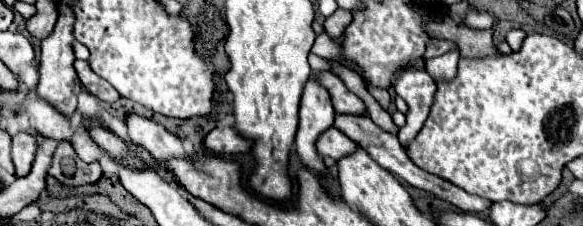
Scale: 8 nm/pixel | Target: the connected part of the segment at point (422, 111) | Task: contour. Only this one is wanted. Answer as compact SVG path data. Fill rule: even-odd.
M408 67L398 75L396 93L410 107L410 111L406 115L408 123L398 133L400 143L406 147L418 135L418 131L422 129L422 125L424 125L424 121L428 117L432 97L436 93L436 83L432 81L432 77L424 69Z

